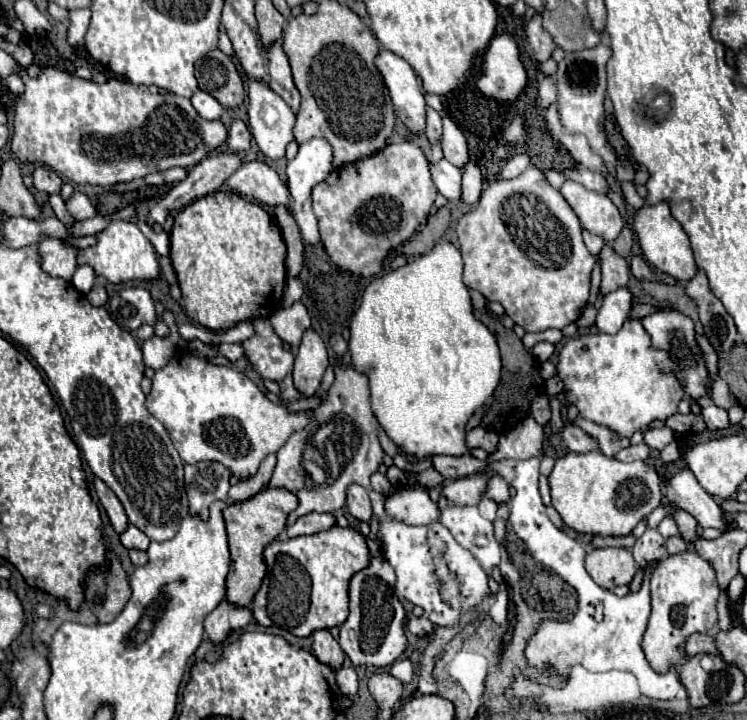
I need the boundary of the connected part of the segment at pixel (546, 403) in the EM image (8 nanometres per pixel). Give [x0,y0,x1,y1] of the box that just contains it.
[532,395,550,425]

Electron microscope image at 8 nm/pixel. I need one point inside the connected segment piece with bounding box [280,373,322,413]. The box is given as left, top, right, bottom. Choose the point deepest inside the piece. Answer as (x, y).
(296, 402)

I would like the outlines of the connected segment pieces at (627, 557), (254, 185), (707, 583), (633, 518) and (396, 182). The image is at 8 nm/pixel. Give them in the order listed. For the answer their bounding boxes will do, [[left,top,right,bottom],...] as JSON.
[[586,547,636,591],[226,161,290,209],[642,549,722,673],[548,453,662,535],[312,141,438,277]]

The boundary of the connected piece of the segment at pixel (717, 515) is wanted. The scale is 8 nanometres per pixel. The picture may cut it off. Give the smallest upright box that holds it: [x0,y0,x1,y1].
[670,469,728,533]

